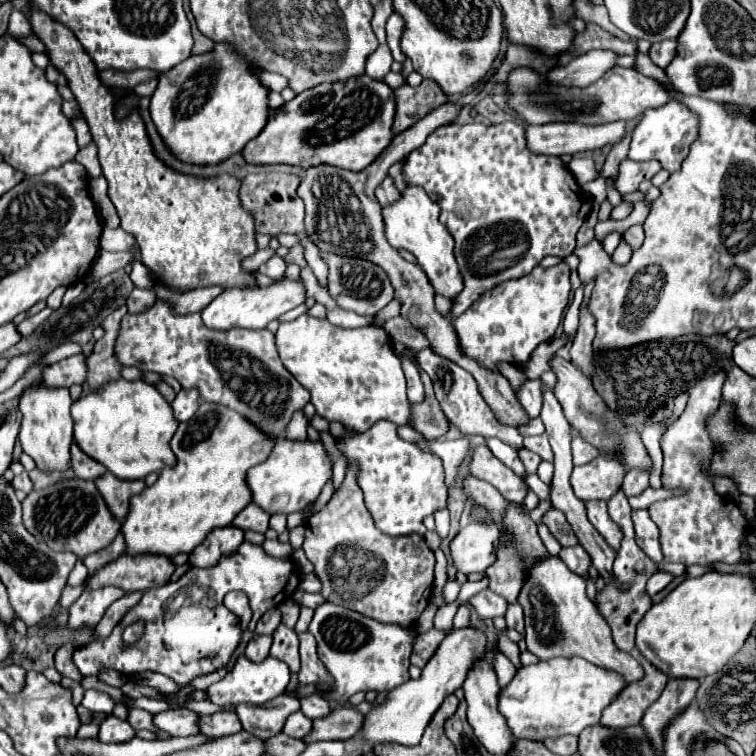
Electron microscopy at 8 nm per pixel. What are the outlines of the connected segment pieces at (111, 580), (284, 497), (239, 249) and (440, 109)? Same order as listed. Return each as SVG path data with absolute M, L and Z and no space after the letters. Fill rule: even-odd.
M121 554L113 564L101 568L89 576L85 590L115 586L123 592L143 592L149 588L159 588L169 582L175 566L163 556L125 556Z
M279 440L271 452L271 456L263 462L253 466L247 472L247 486L251 490L251 502L257 504L267 514L275 514L281 510L297 512L303 510L309 502L317 500L323 484L331 478L331 462L323 456L321 442L291 442Z
M33 12L31 26L37 38L47 46L49 60L69 80L69 88L91 128L99 146L99 162L109 182L109 198L121 218L121 228L137 240L139 258L157 274L159 284L175 290L195 290L207 286L255 288L257 280L241 268L241 262L257 252L253 216L237 202L239 180L231 174L217 178L195 178L169 170L153 154L145 124L137 112L125 120L113 118L117 98L97 78L97 68L81 50L69 28L53 24L49 16Z
M455 102L437 106L427 116L417 120L417 124L413 124L405 132L397 134L393 138L393 142L381 152L381 156L377 156L377 160L371 162L361 172L349 172L349 170L333 168L327 164L309 168L307 176L301 180L301 186L297 192L299 192L301 200L305 202L305 230L307 230L307 236L313 240L313 244L323 252L333 252L339 256L351 256L351 258L365 256L369 262L381 266L387 272L387 276L395 288L395 300L399 300L399 304L401 304L401 316L407 318L417 330L421 330L427 336L435 354L439 354L455 364L461 364L463 370L473 374L483 400L489 404L489 408L493 410L497 420L501 420L503 424L509 424L509 426L517 426L517 424L525 424L525 420L529 420L529 416L519 406L511 384L501 374L497 374L489 368L483 368L475 358L465 356L461 352L459 336L453 328L453 322L447 320L435 308L435 302L433 302L435 292L433 292L433 286L429 284L425 272L421 272L421 268L417 268L417 264L403 260L399 256L399 252L395 248L391 248L391 244L385 240L383 214L381 214L381 206L377 204L377 198L375 198L375 188L387 176L389 166L403 160L413 148L421 146L435 128L453 122L461 110L463 110L463 106L455 104Z

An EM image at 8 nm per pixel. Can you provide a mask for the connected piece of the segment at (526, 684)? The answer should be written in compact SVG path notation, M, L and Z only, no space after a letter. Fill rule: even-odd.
M555 658L547 662L537 662L531 666L523 666L517 670L511 684L499 692L499 712L507 718L507 724L517 740L543 740L557 738L565 734L581 734L587 726L599 724L603 710L627 688L627 682L621 674L611 672L601 666L593 666L581 658Z

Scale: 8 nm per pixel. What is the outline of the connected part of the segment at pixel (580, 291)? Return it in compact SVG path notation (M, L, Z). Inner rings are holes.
M582 284L581 287L579 287L574 294L574 298L572 303L569 305L567 312L565 314L564 320L563 320L563 327L564 332L568 336L573 336L578 328L579 324L579 309L583 301L584 297L584 287L585 285Z

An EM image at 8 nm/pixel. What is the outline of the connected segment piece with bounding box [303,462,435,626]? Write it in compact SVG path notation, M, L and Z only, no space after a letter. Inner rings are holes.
M347 466L341 486L323 510L307 522L303 550L315 566L315 576L323 584L323 598L333 604L347 604L363 616L413 626L427 608L433 586L433 552L421 534L387 536L375 528L357 486L359 466ZM383 570L383 574L381 574Z

